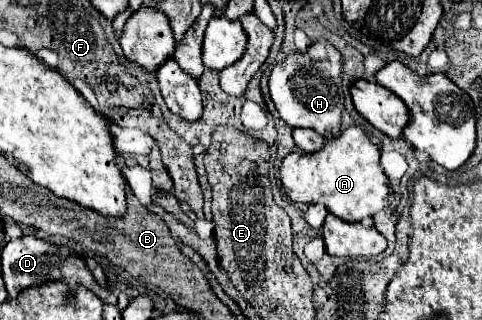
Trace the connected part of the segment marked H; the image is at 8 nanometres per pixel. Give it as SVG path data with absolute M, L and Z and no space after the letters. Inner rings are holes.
M314 41L304 53L290 53L282 63L278 63L268 79L270 97L276 111L290 127L310 127L294 129L294 143L302 151L318 151L326 139L322 135L340 135L340 115L344 111L344 85L342 85L342 53L334 49L328 41Z

